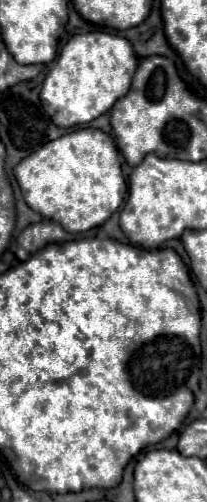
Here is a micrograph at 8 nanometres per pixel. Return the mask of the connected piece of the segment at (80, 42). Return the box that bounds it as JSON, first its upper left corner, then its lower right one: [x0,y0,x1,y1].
[39,31,137,129]

